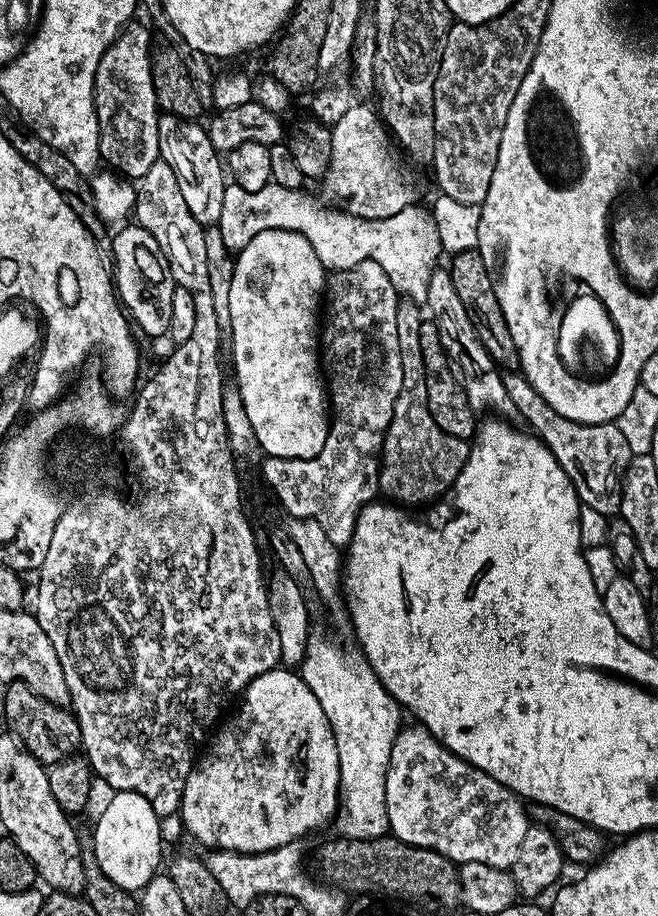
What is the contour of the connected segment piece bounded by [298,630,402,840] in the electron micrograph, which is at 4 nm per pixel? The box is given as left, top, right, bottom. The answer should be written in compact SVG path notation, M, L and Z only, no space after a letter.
M309 631L304 661L298 665L300 677L322 702L330 722L340 763L339 835L350 840L374 840L389 831L386 814L386 770L396 733L402 727L402 709L382 686L355 639L323 636Z

